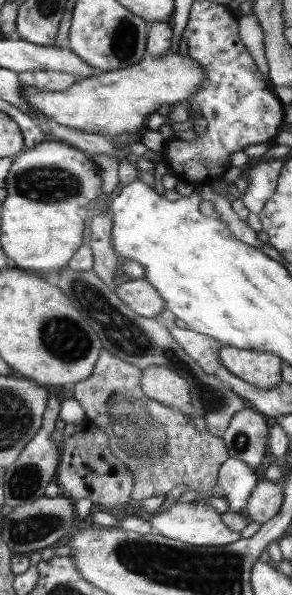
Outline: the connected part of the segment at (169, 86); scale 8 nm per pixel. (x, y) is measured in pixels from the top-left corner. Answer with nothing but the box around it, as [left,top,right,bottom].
[22,46,206,137]

